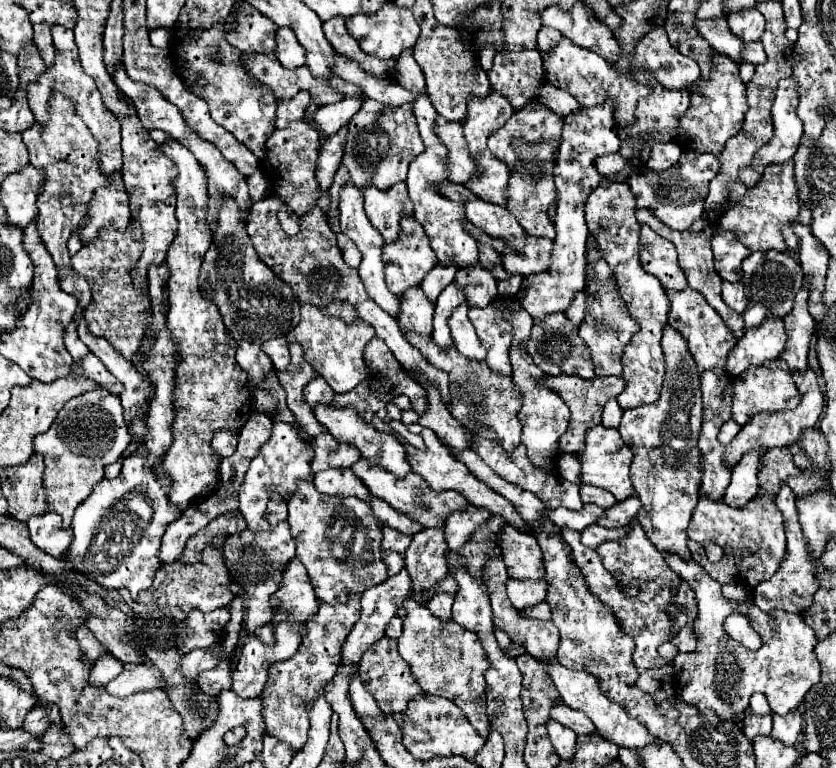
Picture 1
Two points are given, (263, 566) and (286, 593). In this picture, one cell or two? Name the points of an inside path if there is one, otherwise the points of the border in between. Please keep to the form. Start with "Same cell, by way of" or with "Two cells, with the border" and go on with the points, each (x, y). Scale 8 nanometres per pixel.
Two cells, with the border (251, 635), (255, 628), (264, 626), (271, 621), (273, 615), (273, 607), (270, 603), (271, 594), (274, 594), (280, 586), (284, 571)

